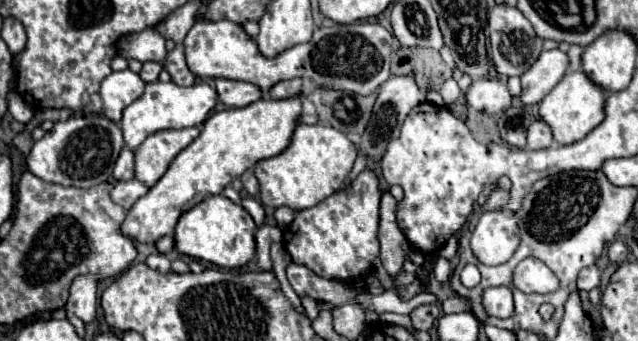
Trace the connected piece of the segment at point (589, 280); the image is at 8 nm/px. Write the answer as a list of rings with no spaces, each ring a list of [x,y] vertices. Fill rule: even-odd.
[[[598,265],[584,267],[578,275],[578,289],[582,289],[582,291],[594,289],[596,285],[600,285],[600,275],[602,275],[602,269]]]

